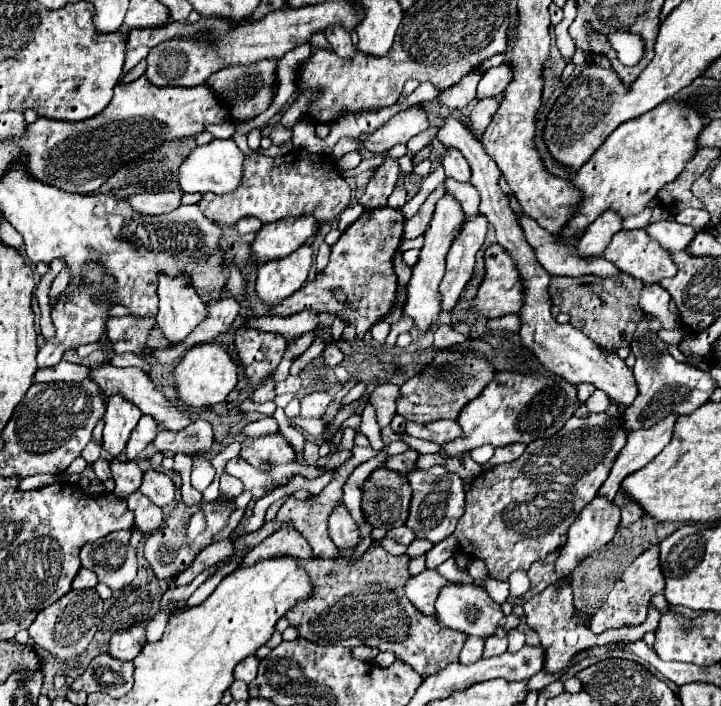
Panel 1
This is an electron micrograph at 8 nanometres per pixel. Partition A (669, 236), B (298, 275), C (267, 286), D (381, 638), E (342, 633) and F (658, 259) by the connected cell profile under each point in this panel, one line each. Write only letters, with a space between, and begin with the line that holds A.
A
B C
D E
F

